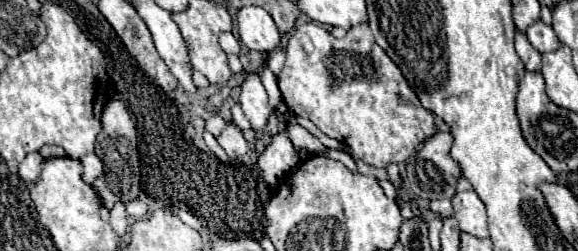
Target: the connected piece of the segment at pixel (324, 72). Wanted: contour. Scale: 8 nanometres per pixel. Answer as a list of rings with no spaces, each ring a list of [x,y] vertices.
[[[305,23],[287,43],[287,61],[279,73],[279,89],[291,115],[311,119],[325,135],[347,143],[365,163],[373,167],[387,167],[389,163],[403,163],[417,153],[417,147],[435,133],[433,113],[423,109],[397,65],[375,45],[369,25],[361,23],[347,31],[343,39],[335,39],[321,25]]]

